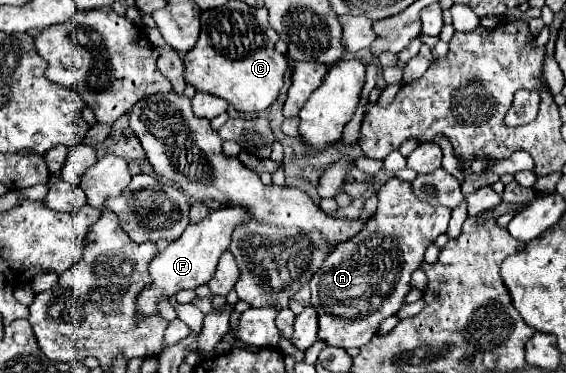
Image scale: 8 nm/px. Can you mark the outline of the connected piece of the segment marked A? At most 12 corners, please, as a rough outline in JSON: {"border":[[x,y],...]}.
{"border":[[399,178],[315,272],[319,338],[361,348],[399,312],[451,212]]}

